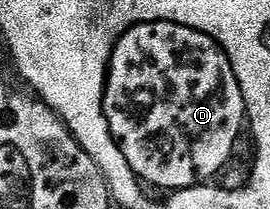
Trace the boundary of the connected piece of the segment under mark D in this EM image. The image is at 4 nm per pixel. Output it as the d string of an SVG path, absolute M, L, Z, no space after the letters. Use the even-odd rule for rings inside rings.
M138 23L123 34L107 69L103 112L133 173L144 184L164 187L167 193L210 184L214 180L211 178L230 161L239 130L245 127L241 85L219 40L176 23Z

